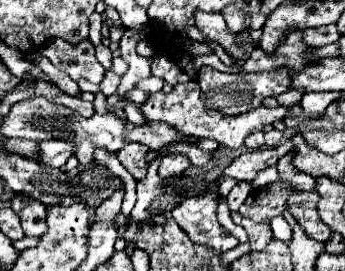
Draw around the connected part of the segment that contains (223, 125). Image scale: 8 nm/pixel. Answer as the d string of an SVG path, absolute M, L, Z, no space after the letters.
M188 81L188 83L178 83L172 93L152 93L150 99L142 105L142 115L148 121L166 121L168 125L176 127L178 131L184 131L184 135L192 135L192 137L204 137L204 139L214 139L220 145L226 145L230 149L238 149L242 147L244 139L250 133L262 131L266 125L272 125L274 121L280 121L288 115L290 107L256 107L252 111L246 111L242 115L220 115L220 111L210 111L206 109L206 105L200 99L200 85L196 81Z

